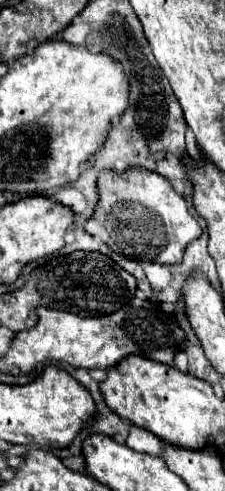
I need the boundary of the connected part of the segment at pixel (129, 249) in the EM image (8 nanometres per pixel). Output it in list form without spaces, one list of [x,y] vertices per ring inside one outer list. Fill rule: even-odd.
[[[128,168],[122,174],[102,172],[98,190],[98,206],[92,218],[84,224],[84,230],[108,244],[114,252],[122,252],[132,260],[168,266],[180,264],[186,246],[202,236],[202,228],[190,214],[186,200],[178,196],[172,184],[156,172],[144,168]],[[132,210],[138,210],[140,218],[132,218]]]

